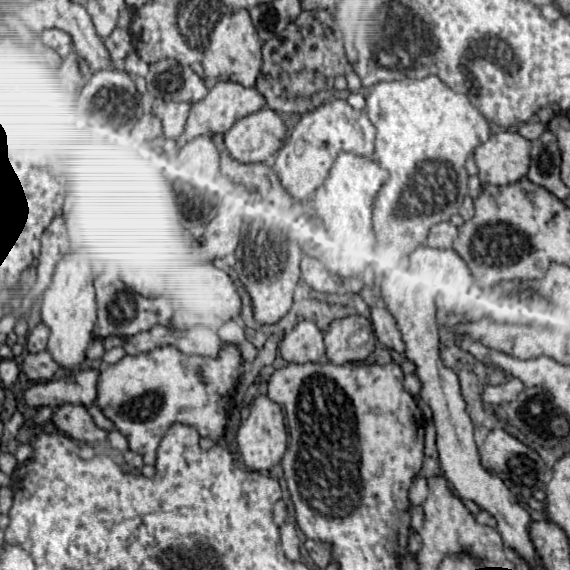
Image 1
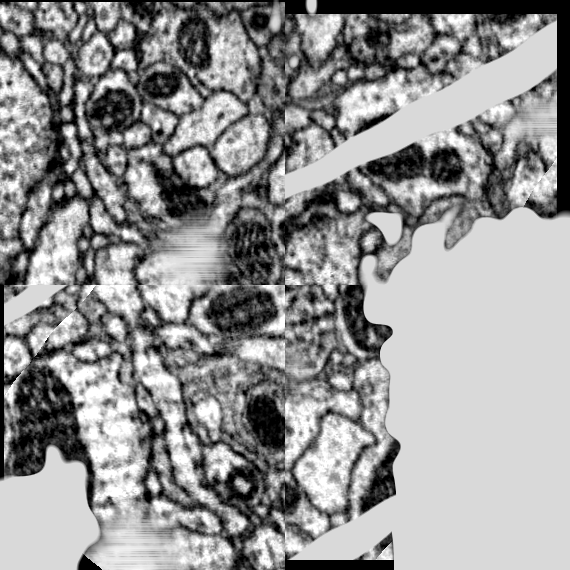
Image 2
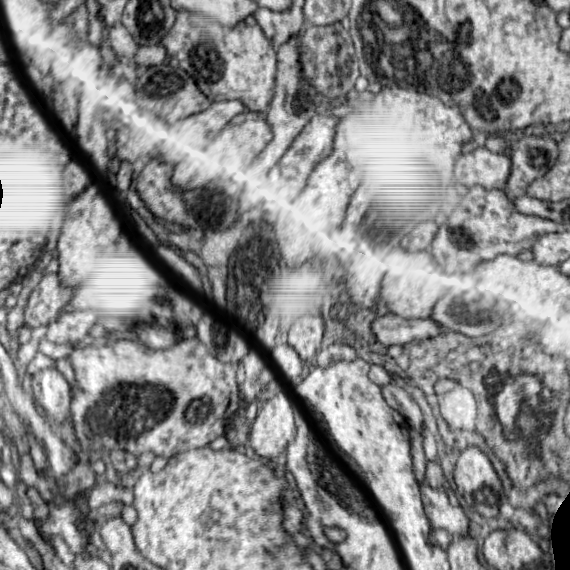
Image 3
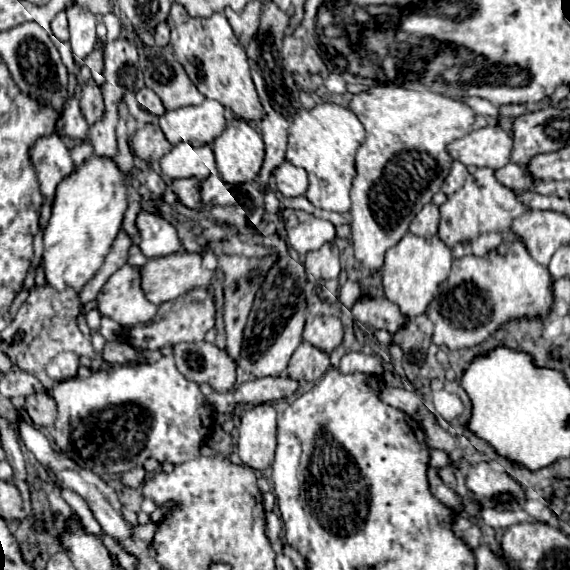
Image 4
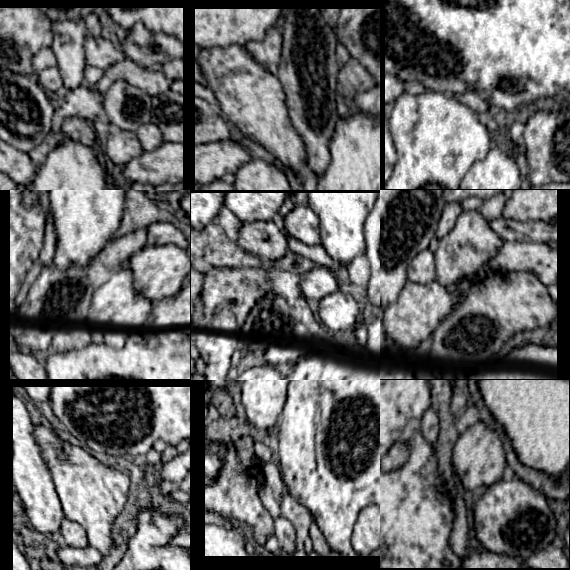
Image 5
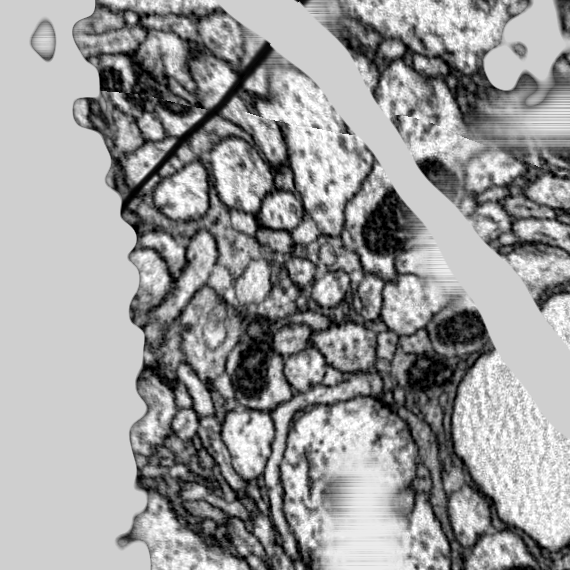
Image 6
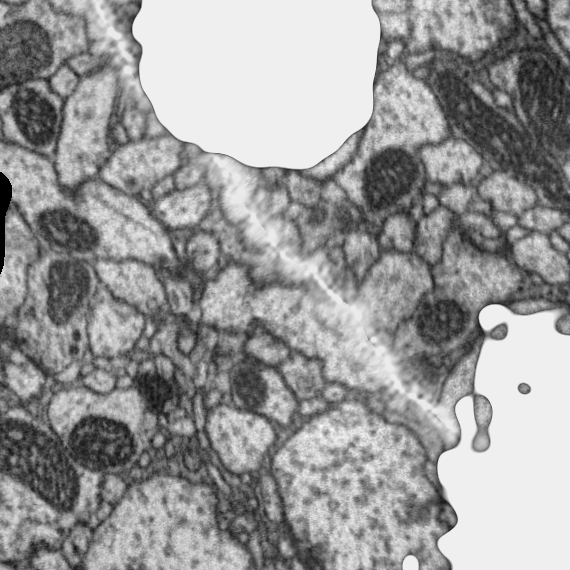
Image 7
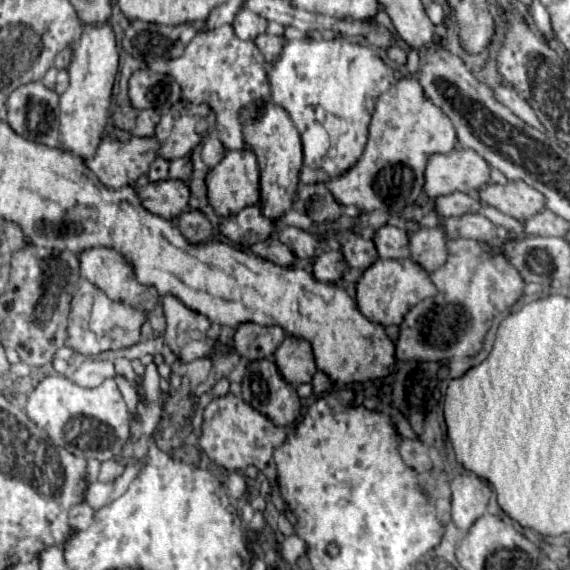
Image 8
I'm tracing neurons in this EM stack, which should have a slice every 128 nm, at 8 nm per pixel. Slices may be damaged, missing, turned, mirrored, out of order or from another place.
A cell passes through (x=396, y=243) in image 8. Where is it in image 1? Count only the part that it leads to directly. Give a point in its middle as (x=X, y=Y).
(x=442, y=235)

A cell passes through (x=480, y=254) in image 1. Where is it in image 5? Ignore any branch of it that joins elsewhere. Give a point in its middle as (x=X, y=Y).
(x=473, y=242)

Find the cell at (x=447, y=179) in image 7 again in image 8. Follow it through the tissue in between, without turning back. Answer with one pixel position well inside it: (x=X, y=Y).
(x=464, y=171)

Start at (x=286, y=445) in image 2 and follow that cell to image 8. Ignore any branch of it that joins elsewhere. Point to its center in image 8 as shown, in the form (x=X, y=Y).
(x=249, y=228)

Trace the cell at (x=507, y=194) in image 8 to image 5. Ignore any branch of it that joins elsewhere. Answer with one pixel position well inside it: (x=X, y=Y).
(x=536, y=202)

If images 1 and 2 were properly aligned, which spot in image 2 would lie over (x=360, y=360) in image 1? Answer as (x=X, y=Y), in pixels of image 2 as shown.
(x=82, y=354)

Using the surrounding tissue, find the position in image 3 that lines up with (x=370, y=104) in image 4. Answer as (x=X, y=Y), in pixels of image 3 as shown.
(x=390, y=104)

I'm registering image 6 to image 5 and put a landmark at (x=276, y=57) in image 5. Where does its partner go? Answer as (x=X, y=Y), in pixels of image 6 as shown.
(x=243, y=43)

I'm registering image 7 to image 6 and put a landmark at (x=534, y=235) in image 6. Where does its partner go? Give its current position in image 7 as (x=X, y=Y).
(x=493, y=241)

